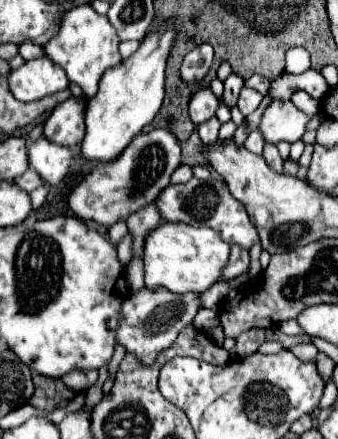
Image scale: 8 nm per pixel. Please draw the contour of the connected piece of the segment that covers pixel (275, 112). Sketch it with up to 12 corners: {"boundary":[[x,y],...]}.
{"boundary":[[273,101],[261,117],[265,141],[299,141],[309,115]]}

